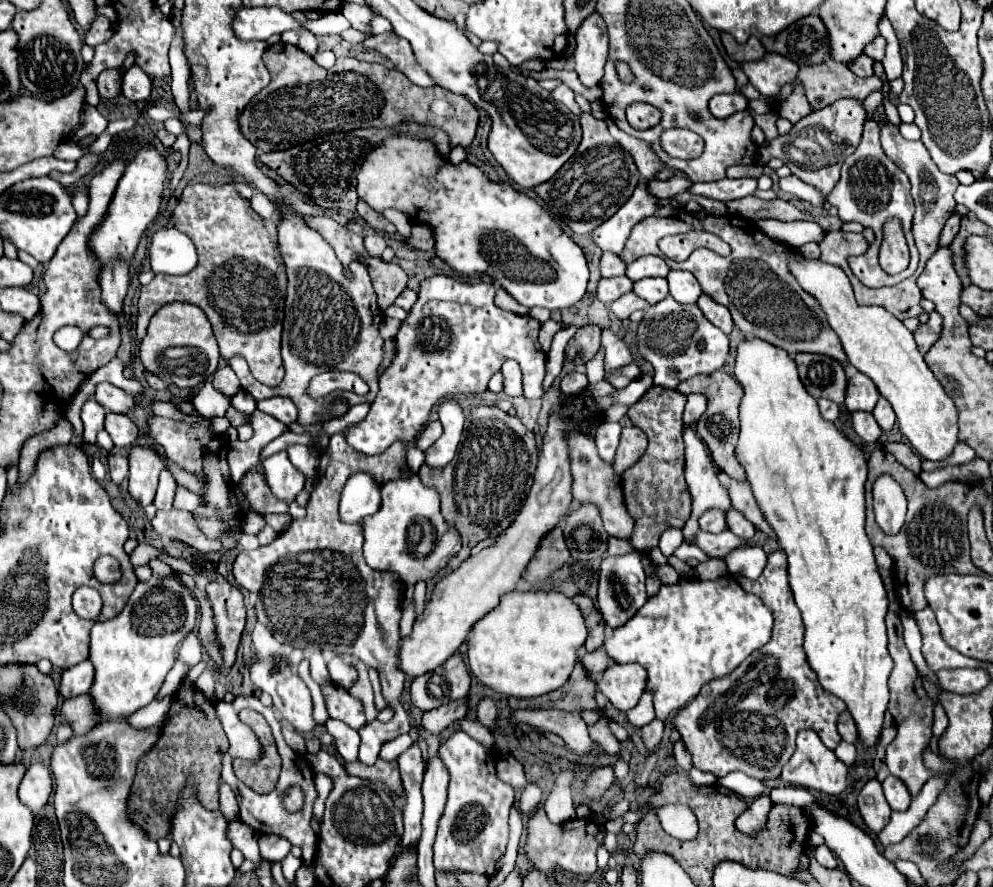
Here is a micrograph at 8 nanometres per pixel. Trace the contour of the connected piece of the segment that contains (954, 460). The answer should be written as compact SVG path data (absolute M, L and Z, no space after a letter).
M958 442L956 444L956 448L954 448L954 454L952 454L952 458L948 460L944 460L946 464L938 464L938 468L946 468L946 466L952 466L952 464L964 464L964 462L970 462L970 460L974 460L976 458L976 452L972 452L972 448L968 446L968 444L962 444L962 442Z

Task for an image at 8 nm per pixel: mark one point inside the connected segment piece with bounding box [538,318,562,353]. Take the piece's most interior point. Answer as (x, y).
(548, 329)

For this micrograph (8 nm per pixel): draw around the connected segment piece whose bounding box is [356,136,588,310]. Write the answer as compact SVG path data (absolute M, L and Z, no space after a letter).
M408 136L388 138L364 160L356 188L358 196L376 212L396 208L408 214L414 222L432 226L436 236L436 254L448 262L452 270L462 276L492 276L522 306L564 310L574 306L586 292L588 264L582 248L562 232L558 222L554 222L538 202L526 194L520 194L506 182L490 182L488 176L474 164L462 162L460 166L452 166L448 160L438 156L428 140L416 140Z

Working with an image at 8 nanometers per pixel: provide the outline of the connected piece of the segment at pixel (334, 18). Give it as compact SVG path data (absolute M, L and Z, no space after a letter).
M294 12L294 16L302 22L302 24L306 24L314 34L340 34L340 32L344 32L346 28L350 28L350 22L340 14L340 12L336 12L336 14L322 14L318 20L306 20L302 14L298 14L298 12Z

